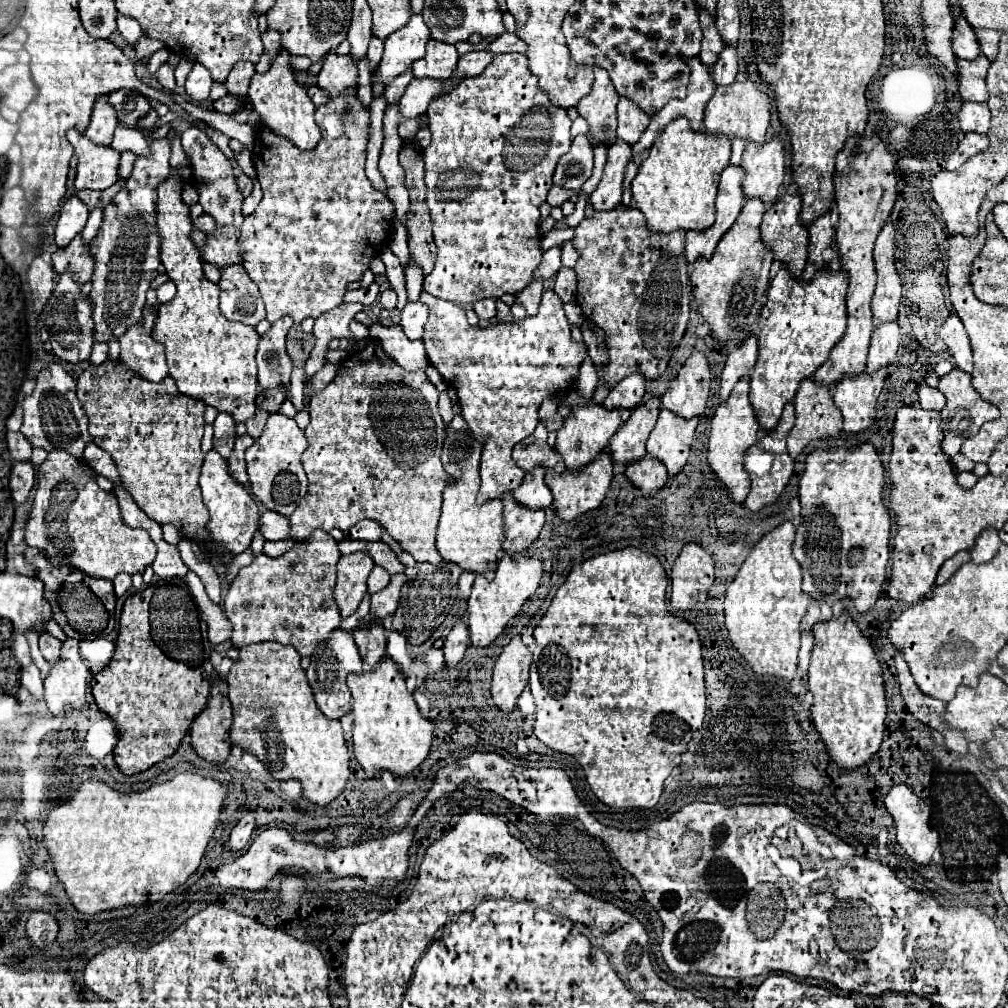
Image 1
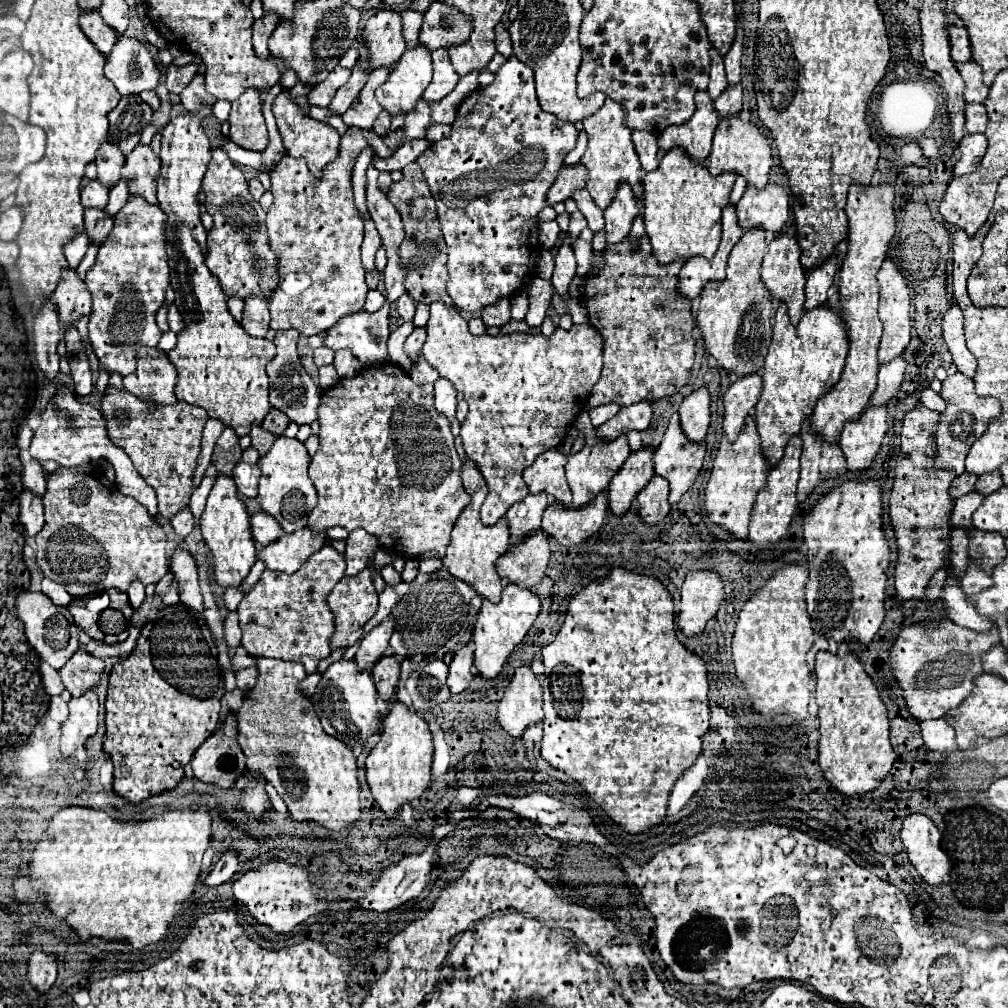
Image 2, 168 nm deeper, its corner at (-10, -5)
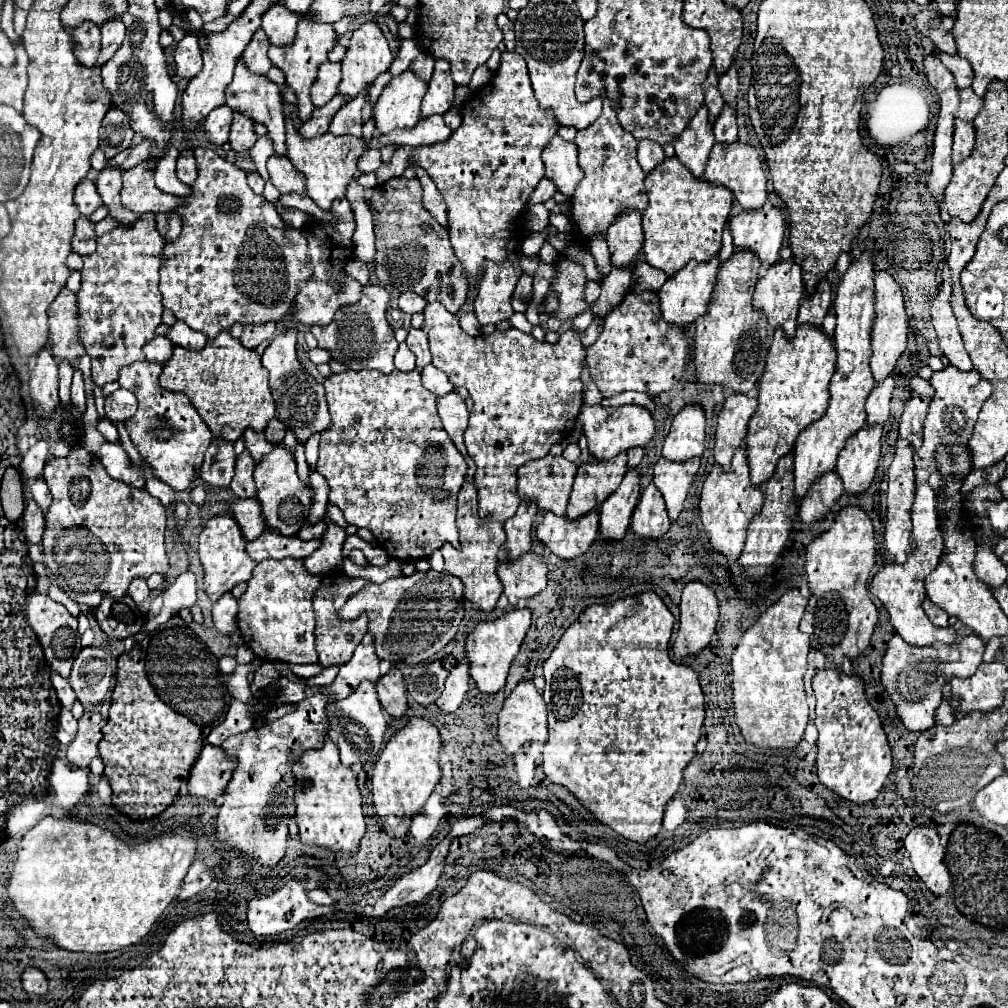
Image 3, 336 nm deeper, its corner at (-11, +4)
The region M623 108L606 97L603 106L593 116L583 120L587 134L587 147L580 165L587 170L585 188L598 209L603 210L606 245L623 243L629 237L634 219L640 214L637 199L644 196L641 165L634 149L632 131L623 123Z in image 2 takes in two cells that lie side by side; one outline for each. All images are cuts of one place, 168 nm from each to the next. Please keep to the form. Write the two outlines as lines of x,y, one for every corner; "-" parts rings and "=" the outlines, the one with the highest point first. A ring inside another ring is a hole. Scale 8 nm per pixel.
606,97
600,110
583,120
583,131
587,134
587,147
579,163
587,170
585,188
594,203
598,205
598,209
603,211
610,207
618,187
623,183
630,186
635,199
642,200
644,196
640,160
634,149
632,131
624,125
623,117
621,105
=
621,184
614,201
603,211
606,245
618,246
629,237
632,223
641,211
636,204
637,199
631,192
630,186

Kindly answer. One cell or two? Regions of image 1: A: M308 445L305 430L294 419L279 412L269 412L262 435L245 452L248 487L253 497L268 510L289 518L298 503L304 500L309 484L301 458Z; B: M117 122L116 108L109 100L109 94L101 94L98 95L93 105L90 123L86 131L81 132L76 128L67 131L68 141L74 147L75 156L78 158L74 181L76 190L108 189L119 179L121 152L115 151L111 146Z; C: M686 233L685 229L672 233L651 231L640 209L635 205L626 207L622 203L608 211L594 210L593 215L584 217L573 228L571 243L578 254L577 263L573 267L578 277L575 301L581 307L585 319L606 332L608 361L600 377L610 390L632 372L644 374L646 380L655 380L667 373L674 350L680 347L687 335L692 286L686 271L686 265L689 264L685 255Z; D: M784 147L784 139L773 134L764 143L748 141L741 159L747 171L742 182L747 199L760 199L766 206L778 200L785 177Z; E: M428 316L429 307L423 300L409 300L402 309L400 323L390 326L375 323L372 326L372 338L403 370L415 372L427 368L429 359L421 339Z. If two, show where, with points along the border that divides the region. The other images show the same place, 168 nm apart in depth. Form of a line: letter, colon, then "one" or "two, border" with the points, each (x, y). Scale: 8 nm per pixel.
A: one
B: two, border (85, 132), (93, 142), (110, 145)
C: one
D: one
E: two, border (399, 324), (409, 338), (420, 340)

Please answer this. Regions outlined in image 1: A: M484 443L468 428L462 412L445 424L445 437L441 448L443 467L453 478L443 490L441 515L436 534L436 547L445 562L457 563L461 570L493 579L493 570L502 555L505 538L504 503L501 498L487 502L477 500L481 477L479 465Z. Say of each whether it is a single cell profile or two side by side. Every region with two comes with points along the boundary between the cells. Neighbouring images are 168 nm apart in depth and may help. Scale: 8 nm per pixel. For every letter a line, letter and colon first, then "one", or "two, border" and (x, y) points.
A: one

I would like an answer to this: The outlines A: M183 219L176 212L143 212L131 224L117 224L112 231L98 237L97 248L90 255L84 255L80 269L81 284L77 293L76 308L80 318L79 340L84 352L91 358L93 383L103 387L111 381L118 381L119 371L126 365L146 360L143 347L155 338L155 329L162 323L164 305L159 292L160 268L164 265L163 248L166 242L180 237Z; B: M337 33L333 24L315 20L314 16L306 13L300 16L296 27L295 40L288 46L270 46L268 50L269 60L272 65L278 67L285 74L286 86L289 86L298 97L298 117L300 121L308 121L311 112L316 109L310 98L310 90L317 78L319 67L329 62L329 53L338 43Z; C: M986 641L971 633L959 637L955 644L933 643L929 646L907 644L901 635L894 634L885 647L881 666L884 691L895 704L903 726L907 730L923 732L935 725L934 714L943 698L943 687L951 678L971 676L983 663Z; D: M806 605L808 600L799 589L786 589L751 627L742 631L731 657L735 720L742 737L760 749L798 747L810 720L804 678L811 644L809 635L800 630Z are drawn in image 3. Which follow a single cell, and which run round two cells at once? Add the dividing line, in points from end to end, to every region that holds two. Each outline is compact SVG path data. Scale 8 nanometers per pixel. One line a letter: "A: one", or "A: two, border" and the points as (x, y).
A: two, border (156, 214), (156, 228), (165, 242)
B: one
C: one
D: one

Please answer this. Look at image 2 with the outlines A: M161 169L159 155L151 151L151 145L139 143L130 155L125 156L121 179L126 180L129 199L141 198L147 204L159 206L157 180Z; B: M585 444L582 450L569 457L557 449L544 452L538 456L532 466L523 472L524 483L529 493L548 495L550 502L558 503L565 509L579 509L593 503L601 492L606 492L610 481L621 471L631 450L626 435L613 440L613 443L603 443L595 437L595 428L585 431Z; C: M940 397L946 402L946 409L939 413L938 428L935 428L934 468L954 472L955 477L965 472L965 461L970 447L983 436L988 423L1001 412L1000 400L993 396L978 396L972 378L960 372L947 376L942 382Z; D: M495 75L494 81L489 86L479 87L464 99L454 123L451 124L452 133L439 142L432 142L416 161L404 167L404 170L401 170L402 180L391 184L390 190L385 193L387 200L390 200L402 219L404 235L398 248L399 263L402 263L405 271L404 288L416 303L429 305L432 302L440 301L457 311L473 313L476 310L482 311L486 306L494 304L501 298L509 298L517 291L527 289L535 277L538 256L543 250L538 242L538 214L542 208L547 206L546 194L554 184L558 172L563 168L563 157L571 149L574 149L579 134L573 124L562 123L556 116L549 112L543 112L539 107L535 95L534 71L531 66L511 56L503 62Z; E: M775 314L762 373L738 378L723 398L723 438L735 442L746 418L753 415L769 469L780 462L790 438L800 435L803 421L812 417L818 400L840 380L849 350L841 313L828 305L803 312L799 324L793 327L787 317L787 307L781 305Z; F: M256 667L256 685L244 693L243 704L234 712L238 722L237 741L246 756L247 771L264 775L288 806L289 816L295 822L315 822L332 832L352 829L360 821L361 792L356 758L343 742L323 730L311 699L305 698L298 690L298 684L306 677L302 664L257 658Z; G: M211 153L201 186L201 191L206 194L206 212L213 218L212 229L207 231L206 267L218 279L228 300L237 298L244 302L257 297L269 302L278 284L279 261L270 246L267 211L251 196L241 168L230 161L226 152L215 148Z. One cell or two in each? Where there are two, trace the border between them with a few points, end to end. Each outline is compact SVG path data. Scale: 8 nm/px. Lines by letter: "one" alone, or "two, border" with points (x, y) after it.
A: one
B: two, border (568, 457), (564, 466), (564, 475), (571, 492), (571, 507)
C: one
D: two, border (414, 161), (423, 173), (436, 205), (436, 216), (446, 246), (446, 291), (454, 307)
E: two, border (761, 373), (762, 386), (754, 406), (753, 415)
F: one
G: one

